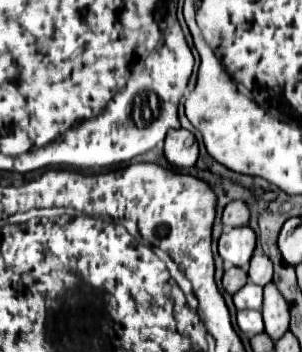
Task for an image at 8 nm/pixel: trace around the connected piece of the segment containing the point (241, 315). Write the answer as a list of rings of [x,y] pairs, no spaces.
[[[239,310],[237,312],[237,324],[245,334],[259,334],[265,330],[259,310]]]

